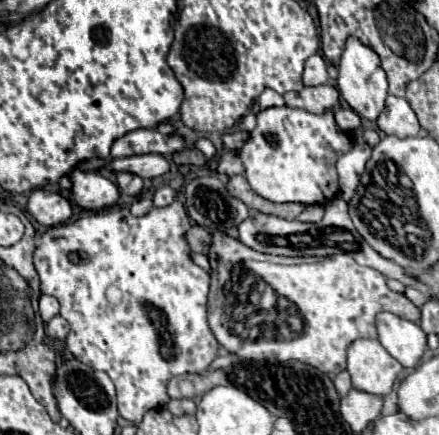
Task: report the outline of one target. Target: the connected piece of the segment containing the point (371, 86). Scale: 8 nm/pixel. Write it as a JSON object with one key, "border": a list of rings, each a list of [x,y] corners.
{"border":[[[350,37],[346,41],[346,49],[340,57],[338,63],[340,75],[336,79],[338,83],[338,91],[344,97],[344,101],[362,117],[362,119],[370,119],[374,121],[382,109],[384,109],[384,99],[388,95],[388,81],[386,81],[386,73],[380,67],[380,57],[374,49],[370,49],[368,45],[364,45],[360,39]]]}

